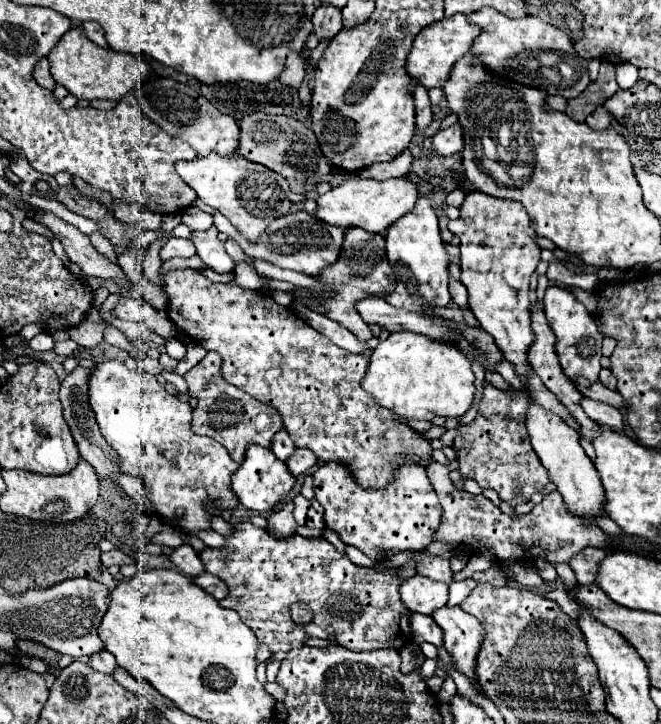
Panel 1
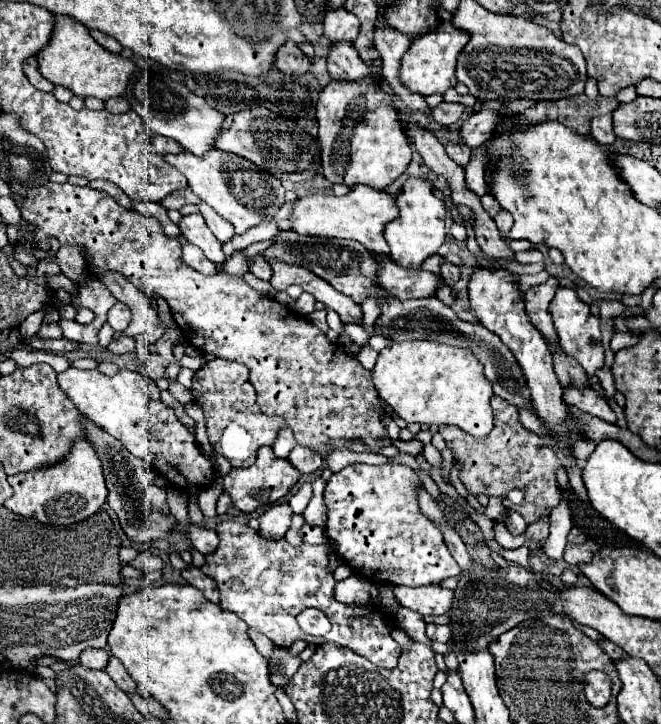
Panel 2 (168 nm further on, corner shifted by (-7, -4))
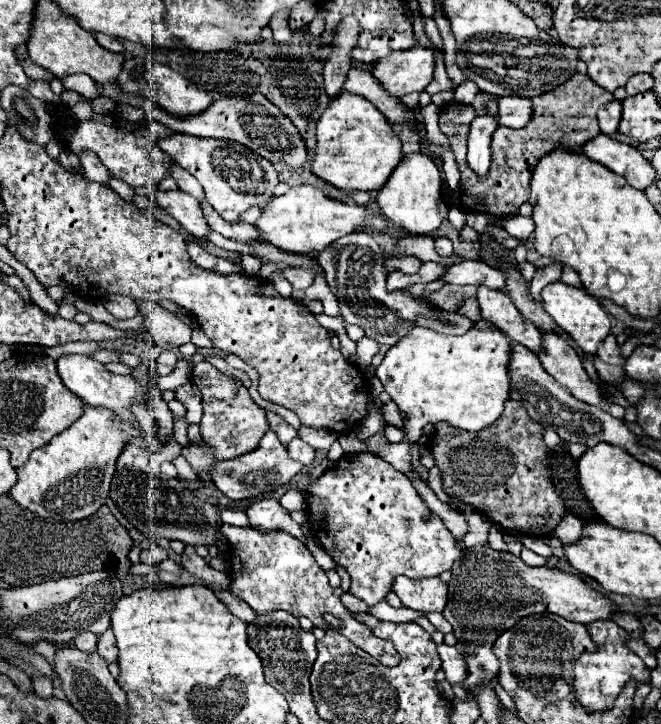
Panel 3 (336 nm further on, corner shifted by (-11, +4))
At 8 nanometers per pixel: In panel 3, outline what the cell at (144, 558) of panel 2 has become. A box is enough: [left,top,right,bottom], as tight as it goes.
[142,546,168,566]

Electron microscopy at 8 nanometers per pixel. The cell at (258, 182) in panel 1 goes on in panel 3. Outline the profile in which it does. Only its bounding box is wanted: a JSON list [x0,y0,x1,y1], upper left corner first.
[158,134,278,220]

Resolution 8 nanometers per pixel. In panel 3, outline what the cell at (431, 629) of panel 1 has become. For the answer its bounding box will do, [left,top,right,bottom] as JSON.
[426,612,452,634]

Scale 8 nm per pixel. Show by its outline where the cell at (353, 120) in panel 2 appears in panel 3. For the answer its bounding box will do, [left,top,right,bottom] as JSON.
[310,92,402,194]

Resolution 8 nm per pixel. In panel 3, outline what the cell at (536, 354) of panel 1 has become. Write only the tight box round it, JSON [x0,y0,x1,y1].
[530,262,562,302]

